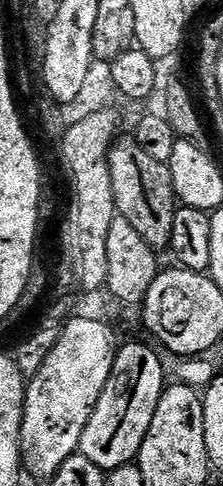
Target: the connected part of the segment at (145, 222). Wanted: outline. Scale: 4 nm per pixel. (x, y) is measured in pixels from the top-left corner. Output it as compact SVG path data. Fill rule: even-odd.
M118 138L109 152L111 186L115 194L117 215L123 217L136 232L155 250L168 249L171 242L171 226L179 207L177 191L171 178L168 164L155 162L139 147L139 142L132 138Z

